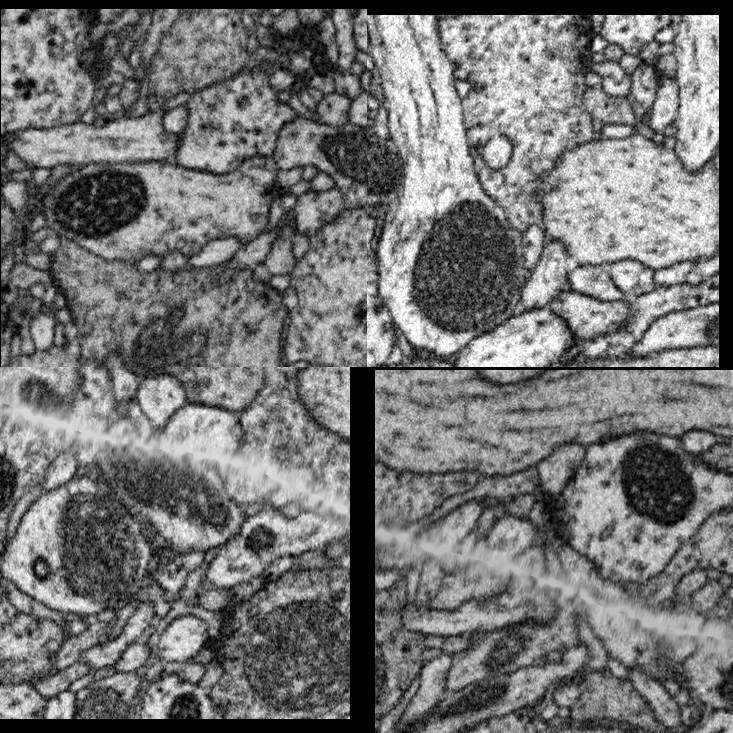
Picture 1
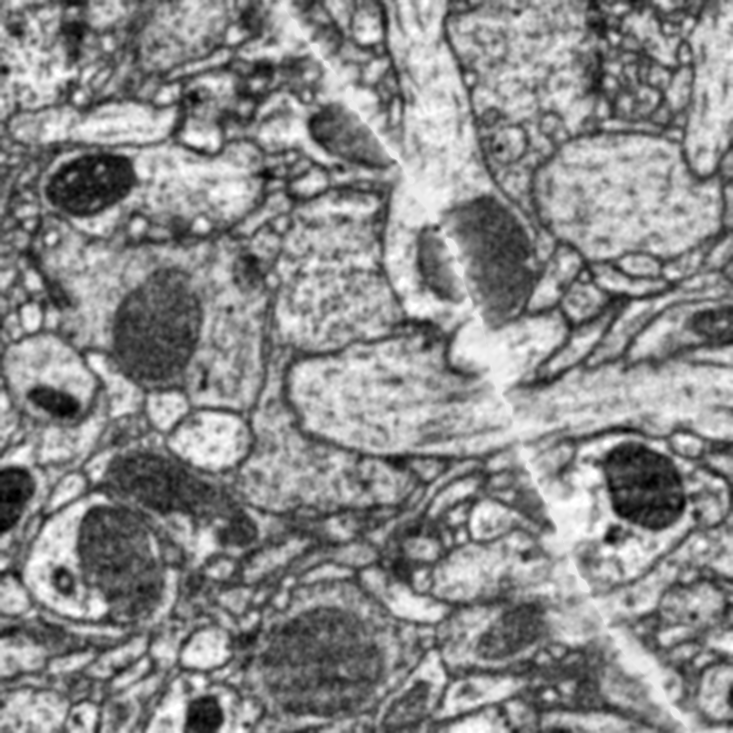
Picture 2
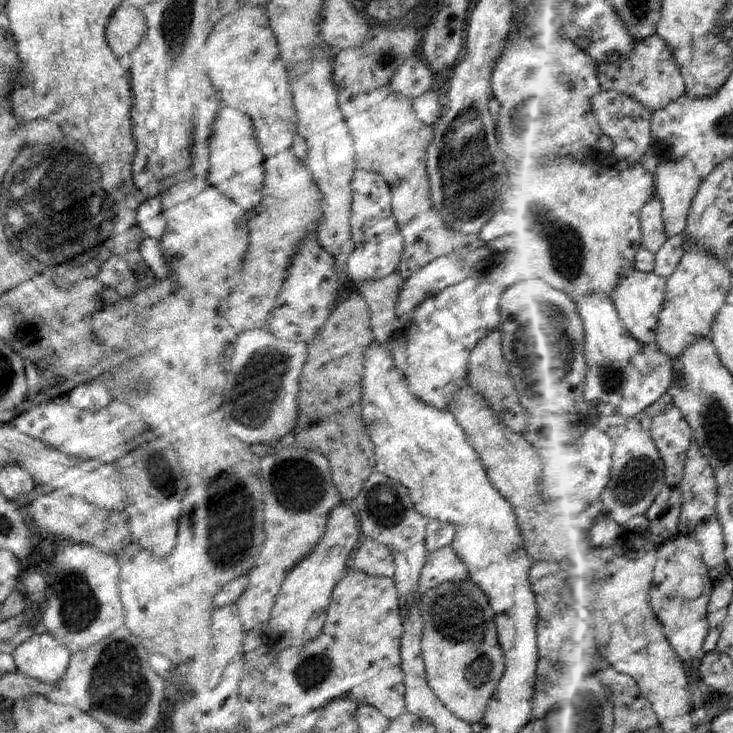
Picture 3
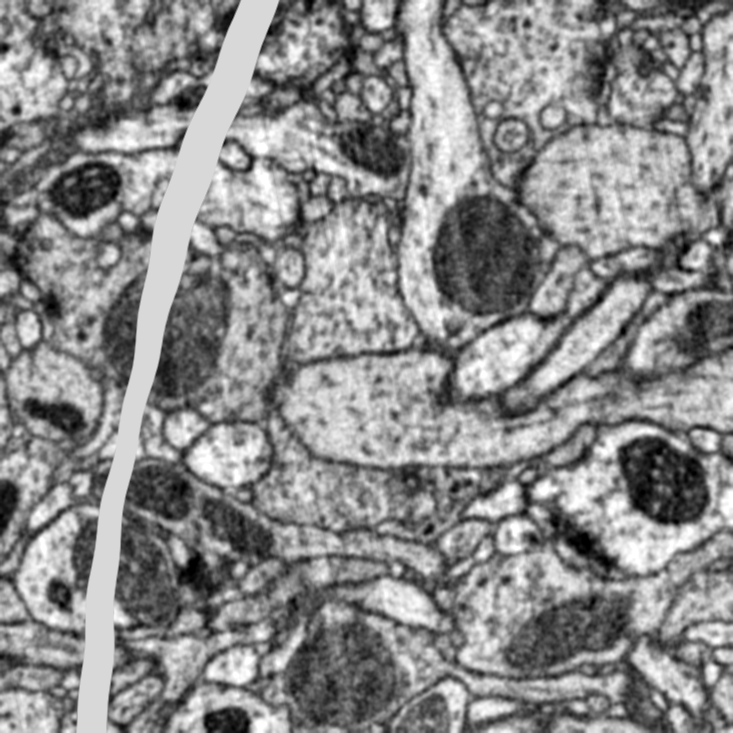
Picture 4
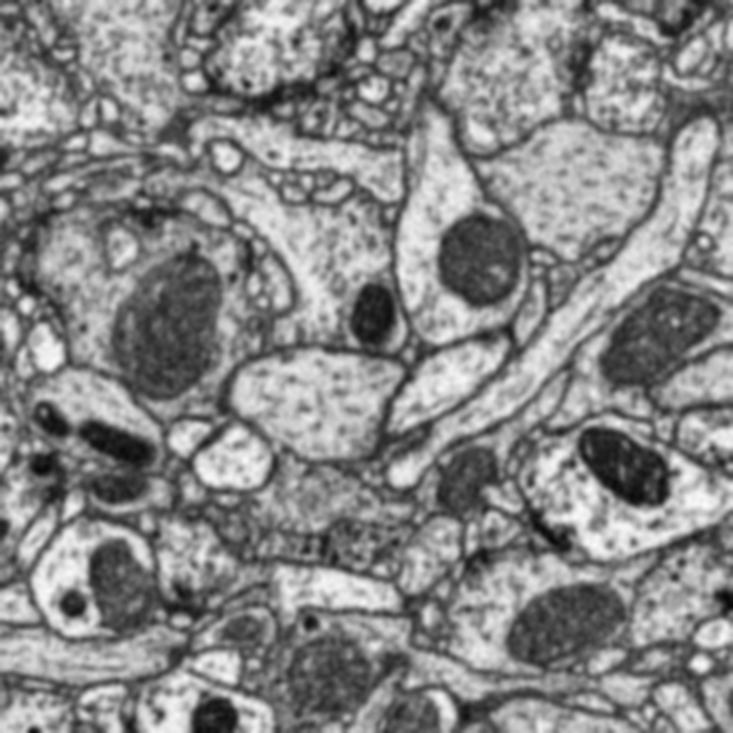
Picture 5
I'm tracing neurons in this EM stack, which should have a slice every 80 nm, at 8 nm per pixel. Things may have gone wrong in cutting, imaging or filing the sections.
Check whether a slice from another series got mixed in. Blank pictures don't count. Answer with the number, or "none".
3

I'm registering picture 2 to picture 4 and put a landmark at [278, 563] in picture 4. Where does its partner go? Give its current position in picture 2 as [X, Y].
[260, 550]

